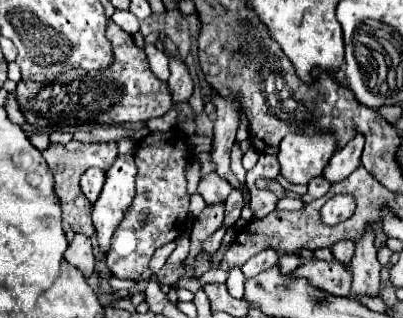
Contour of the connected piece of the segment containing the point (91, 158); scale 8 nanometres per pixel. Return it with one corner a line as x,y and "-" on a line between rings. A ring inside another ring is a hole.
71,140
67,146
57,146
57,144
51,144
45,152
43,152
43,158
47,160
53,176
55,176
55,194
59,196
59,202
61,202
61,208
63,208
63,220
79,234
85,234
85,236
93,236
95,234
95,228
91,224
91,210
93,210
93,204
85,198
85,194
81,194
81,188
79,188
79,178
81,174
91,168
91,166
97,166
101,170
109,170
109,166
115,162
117,158
117,142
111,140
111,142
99,142
99,144
81,144
77,140

